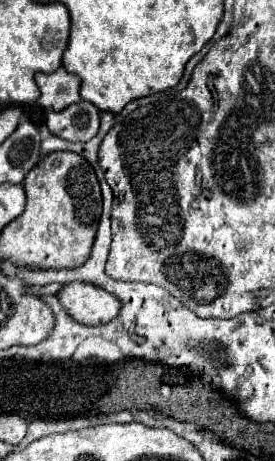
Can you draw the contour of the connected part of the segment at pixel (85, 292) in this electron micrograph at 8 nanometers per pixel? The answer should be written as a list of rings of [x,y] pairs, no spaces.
[[[68,283],[58,295],[68,313],[84,325],[110,323],[120,313],[120,299],[92,283]]]

